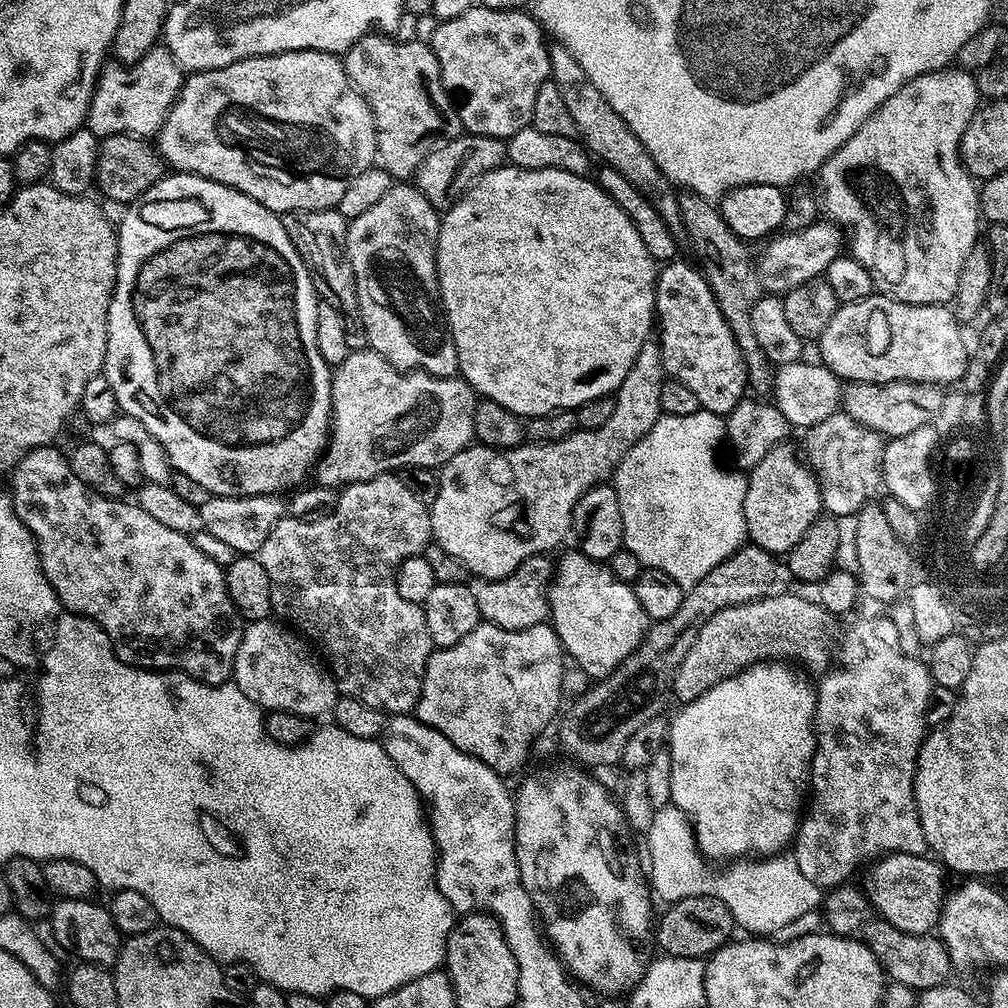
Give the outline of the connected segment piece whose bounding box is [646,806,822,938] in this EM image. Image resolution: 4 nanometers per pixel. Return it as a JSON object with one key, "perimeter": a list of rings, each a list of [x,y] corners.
{"perimeter":[[[674,806],[657,808],[652,814],[652,824],[646,833],[648,839],[648,860],[646,856],[646,868],[652,871],[650,876],[650,888],[664,899],[664,902],[690,898],[691,896],[717,896],[720,901],[730,910],[735,927],[745,928],[745,933],[755,934],[757,937],[764,938],[773,934],[782,926],[789,925],[794,918],[799,918],[807,912],[815,912],[822,904],[822,889],[802,870],[798,870],[798,862],[792,854],[768,854],[763,858],[740,858],[735,862],[729,863],[720,873],[711,872],[707,868],[709,865],[702,862],[698,855],[698,849],[694,843],[692,826],[688,823],[688,817],[683,812],[679,812]]]}

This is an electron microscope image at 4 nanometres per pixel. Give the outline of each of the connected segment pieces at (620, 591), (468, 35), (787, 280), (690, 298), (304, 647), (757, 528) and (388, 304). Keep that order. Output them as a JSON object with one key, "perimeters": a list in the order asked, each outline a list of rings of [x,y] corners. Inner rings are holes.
{"perimeters":[[[[578,550],[571,551],[561,551],[560,561],[557,559],[554,564],[554,575],[548,586],[550,623],[555,628],[565,653],[571,657],[574,664],[588,677],[603,678],[609,676],[644,641],[650,621],[638,602],[636,590],[632,584],[619,580],[601,561],[586,558],[586,554]]],[[[473,6],[467,8],[458,18],[450,18],[449,20],[441,20],[435,26],[436,29],[432,32],[432,40],[430,39],[430,47],[432,53],[436,55],[436,65],[440,68],[440,75],[445,89],[457,92],[458,95],[464,96],[464,101],[460,104],[460,112],[458,108],[458,124],[465,133],[474,136],[495,136],[497,138],[507,138],[514,135],[518,130],[529,127],[532,119],[532,107],[534,100],[538,94],[538,90],[549,79],[549,49],[544,46],[544,40],[540,37],[541,25],[535,15],[520,12],[521,10],[505,10],[505,9],[490,9],[483,6]]],[[[813,222],[807,224],[805,228],[797,228],[795,230],[785,231],[785,236],[776,234],[771,237],[763,245],[764,253],[760,256],[760,261],[757,262],[756,268],[754,264],[754,272],[760,275],[760,284],[764,287],[763,291],[768,294],[783,294],[790,292],[792,289],[809,284],[812,280],[823,277],[825,270],[830,266],[830,262],[834,262],[836,256],[841,255],[840,236],[835,232],[837,229],[831,223],[819,224]]],[[[680,259],[667,261],[656,273],[654,324],[658,332],[660,328],[659,367],[691,390],[703,411],[727,414],[745,395],[746,373],[740,350],[704,281],[703,271]]],[[[270,618],[247,623],[235,654],[232,682],[262,710],[288,711],[309,718],[327,715],[338,699],[335,679],[315,662],[311,647],[298,639],[291,629]]],[[[786,447],[770,450],[770,454],[755,464],[746,476],[748,485],[744,495],[744,517],[747,539],[773,554],[787,554],[804,537],[806,530],[810,530],[812,523],[822,516],[820,481],[798,455],[797,449],[795,452]]],[[[400,182],[382,194],[366,214],[358,214],[358,218],[350,221],[346,247],[352,267],[354,300],[360,303],[360,324],[368,339],[367,347],[393,368],[419,370],[430,376],[456,376],[456,347],[452,345],[438,307],[440,284],[436,281],[436,238],[440,235],[440,221],[437,209],[419,188]]]]}

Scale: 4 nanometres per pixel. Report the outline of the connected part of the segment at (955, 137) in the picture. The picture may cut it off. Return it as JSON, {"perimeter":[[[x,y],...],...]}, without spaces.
{"perimeter":[[[949,66],[940,68],[937,72],[927,72],[914,78],[909,84],[903,84],[886,103],[881,104],[876,111],[868,115],[860,129],[837,152],[830,153],[818,169],[820,196],[824,199],[825,206],[828,207],[830,216],[828,218],[837,225],[846,226],[850,232],[850,254],[875,277],[883,279],[881,289],[893,300],[901,300],[907,304],[947,305],[956,295],[963,259],[972,252],[973,248],[977,247],[976,235],[980,232],[980,224],[982,225],[978,184],[965,168],[960,154],[962,134],[981,104],[982,97],[980,91],[976,89],[976,76],[973,73],[966,72],[959,66]]]}

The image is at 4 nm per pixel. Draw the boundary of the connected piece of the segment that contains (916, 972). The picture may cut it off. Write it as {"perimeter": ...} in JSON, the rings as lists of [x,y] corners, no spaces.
{"perimeter":[[[871,918],[864,924],[862,939],[864,945],[874,954],[874,958],[884,970],[887,979],[894,983],[901,983],[915,990],[933,988],[939,984],[949,983],[954,957],[948,952],[944,941],[936,934],[906,934],[890,922],[879,918]]]}

